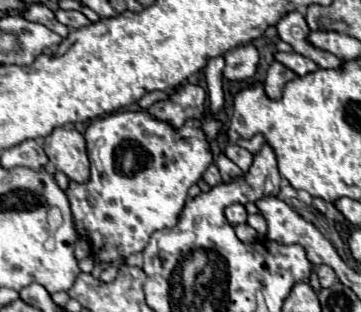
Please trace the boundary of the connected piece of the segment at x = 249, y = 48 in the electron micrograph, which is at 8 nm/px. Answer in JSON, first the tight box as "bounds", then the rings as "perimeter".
{"bounds":[224,44,260,80],"perimeter":[[[244,44],[234,50],[228,50],[224,54],[224,60],[226,60],[226,66],[224,66],[226,78],[246,80],[246,78],[254,76],[260,56],[258,56],[258,50],[254,44]]]}

